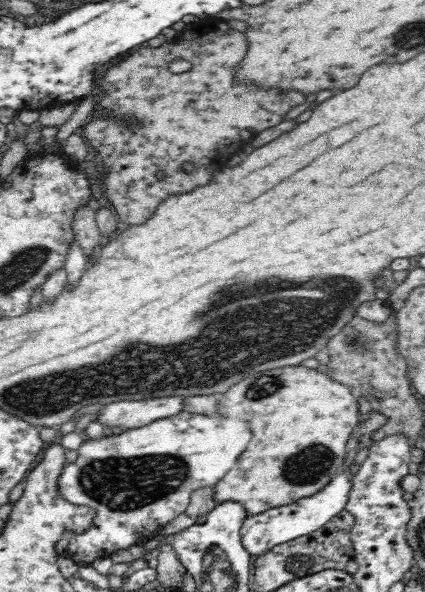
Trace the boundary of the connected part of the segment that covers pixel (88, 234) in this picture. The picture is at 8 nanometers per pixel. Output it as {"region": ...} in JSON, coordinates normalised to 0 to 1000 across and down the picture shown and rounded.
{"region":[[[207,345],[184,346],[169,370],[169,387],[176,405],[188,412],[202,431],[216,431],[231,414],[245,410],[228,382],[221,353]]]}

